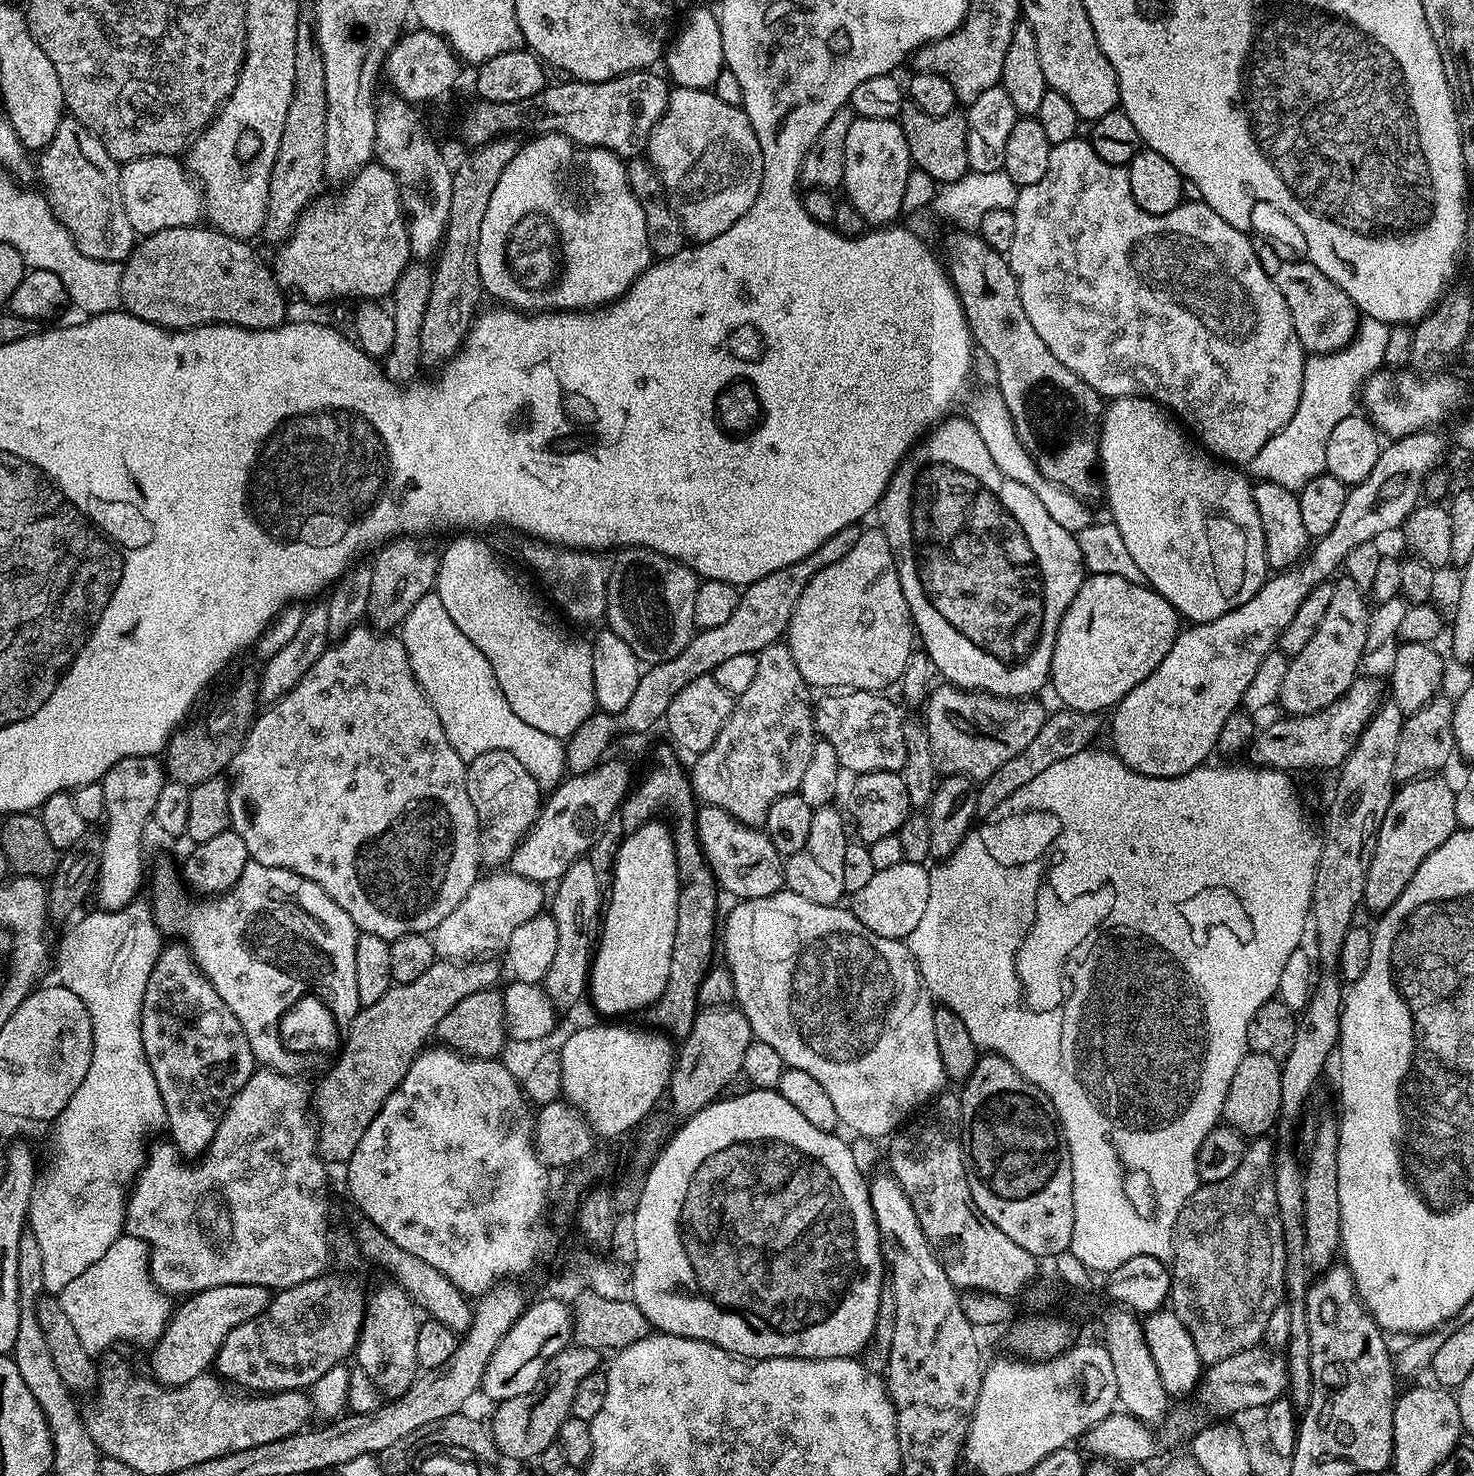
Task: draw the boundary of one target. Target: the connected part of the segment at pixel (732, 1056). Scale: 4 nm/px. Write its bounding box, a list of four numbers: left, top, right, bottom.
[667,1007,753,1118]

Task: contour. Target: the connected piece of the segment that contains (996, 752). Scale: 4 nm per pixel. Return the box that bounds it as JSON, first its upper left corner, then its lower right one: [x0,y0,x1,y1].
[922,682,1046,782]

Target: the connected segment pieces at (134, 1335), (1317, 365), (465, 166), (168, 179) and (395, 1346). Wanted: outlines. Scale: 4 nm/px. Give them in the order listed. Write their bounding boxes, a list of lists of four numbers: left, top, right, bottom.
[[58,1234,174,1354],[1250,316,1389,490],[419,135,521,367],[120,156,203,235],[354,1282,421,1398]]

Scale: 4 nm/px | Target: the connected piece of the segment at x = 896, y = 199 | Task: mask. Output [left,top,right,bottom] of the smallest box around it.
[842,116,914,226]

